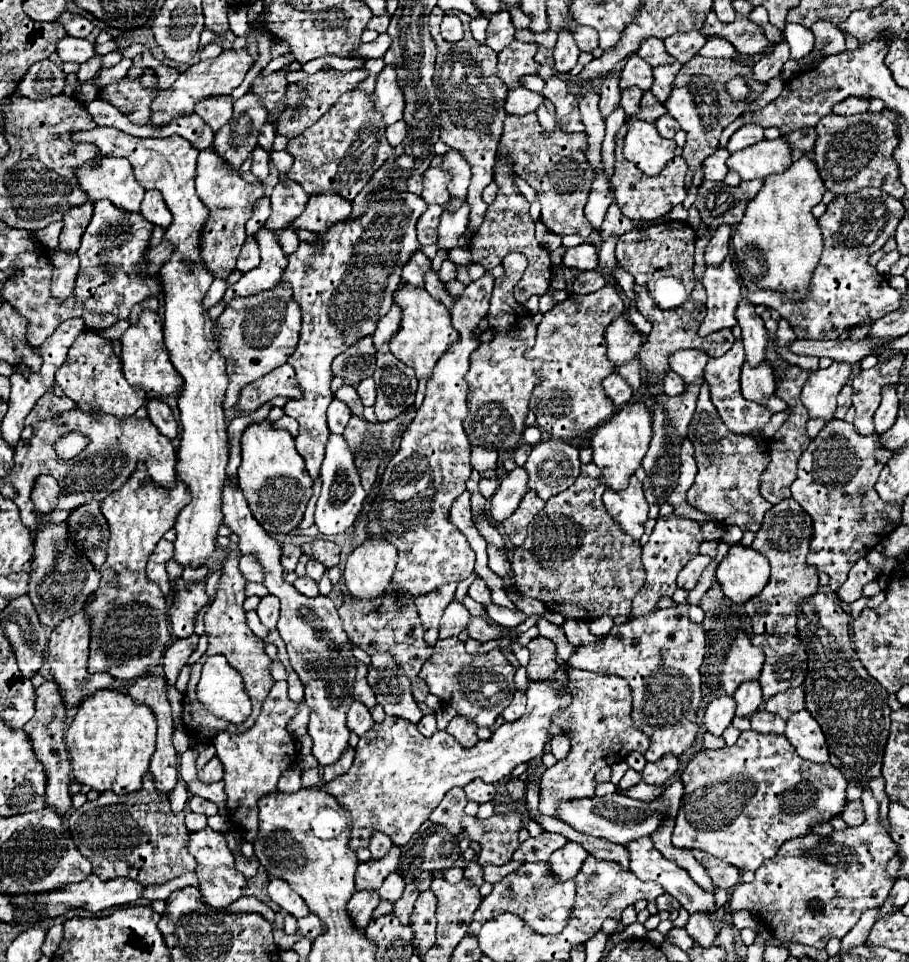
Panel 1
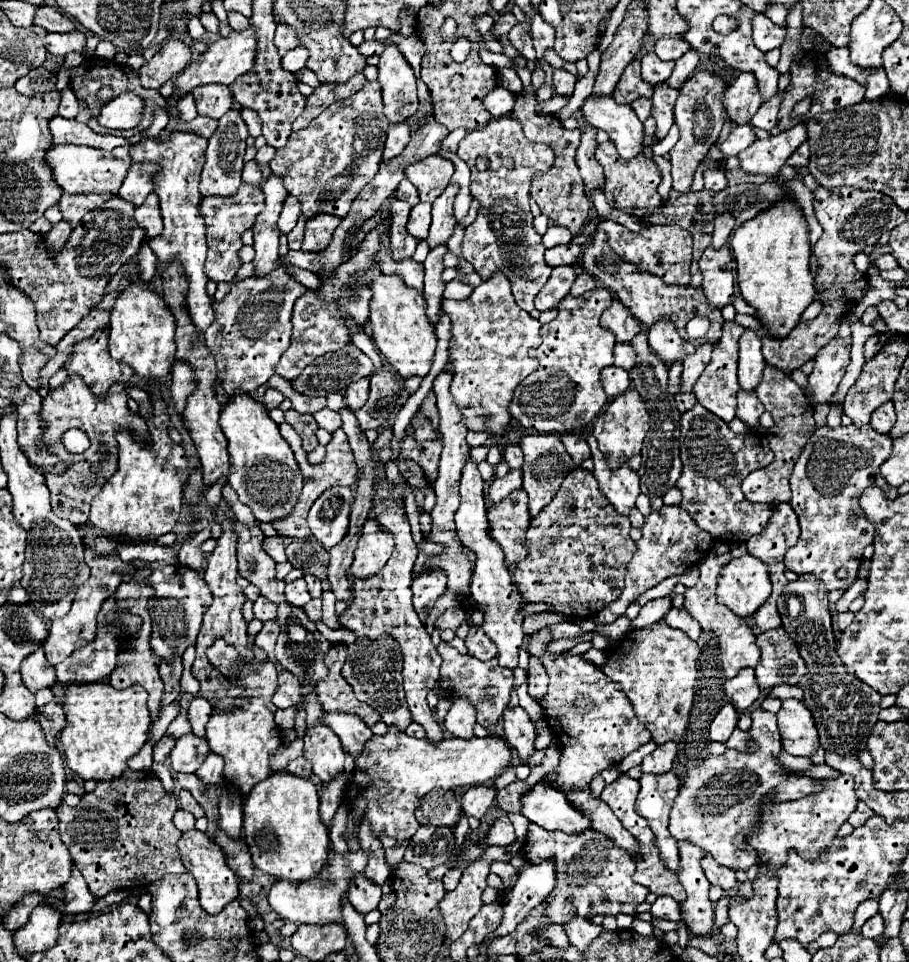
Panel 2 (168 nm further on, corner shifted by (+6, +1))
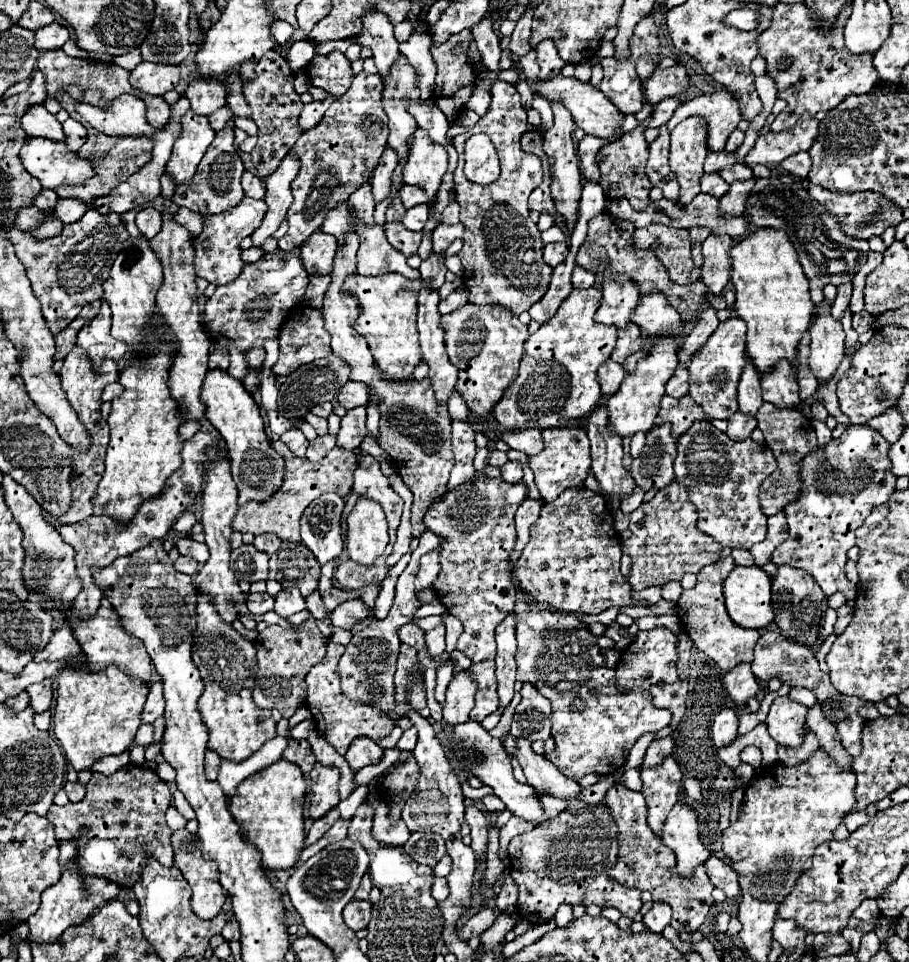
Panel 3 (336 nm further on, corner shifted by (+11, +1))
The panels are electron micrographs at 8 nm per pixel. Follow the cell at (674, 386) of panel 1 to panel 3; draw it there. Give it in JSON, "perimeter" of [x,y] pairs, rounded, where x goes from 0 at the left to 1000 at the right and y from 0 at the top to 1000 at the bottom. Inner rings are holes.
{"perimeter":[[[747,379],[743,390],[734,398],[734,411],[743,413],[743,415],[749,415],[756,409],[758,409],[758,386],[756,386],[754,379]]]}

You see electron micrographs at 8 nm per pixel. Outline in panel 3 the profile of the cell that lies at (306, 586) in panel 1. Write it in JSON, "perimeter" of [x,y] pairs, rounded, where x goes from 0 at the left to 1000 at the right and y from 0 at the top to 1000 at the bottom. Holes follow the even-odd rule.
{"perimeter":[[[316,610],[311,614],[307,614],[307,619],[303,621],[303,637],[309,641],[318,641],[322,637],[329,637],[336,633],[336,623],[331,621],[329,612],[325,610]]]}

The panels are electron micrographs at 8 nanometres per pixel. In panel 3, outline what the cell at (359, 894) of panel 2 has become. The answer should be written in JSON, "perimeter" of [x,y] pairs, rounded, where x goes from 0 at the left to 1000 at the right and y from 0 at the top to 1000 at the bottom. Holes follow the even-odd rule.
{"perimeter":[[[388,935],[386,941],[382,941],[382,945],[377,945],[377,957],[388,968],[402,966],[406,955],[408,955],[408,939],[404,939],[404,937]]]}

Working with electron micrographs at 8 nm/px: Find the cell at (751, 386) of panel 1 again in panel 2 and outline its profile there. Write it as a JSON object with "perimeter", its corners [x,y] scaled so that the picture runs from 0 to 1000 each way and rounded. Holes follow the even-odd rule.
{"perimeter":[[[812,406],[812,427],[810,433],[816,436],[821,442],[829,444],[834,442],[836,431],[840,429],[840,421],[836,419],[836,415],[832,413],[832,406]]]}

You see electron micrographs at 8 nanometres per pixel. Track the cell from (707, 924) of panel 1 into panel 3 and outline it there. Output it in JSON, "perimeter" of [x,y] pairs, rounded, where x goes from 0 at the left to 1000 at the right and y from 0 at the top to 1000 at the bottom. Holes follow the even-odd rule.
{"perimeter":[[[747,833],[732,851],[729,876],[743,885],[745,903],[751,912],[760,912],[760,905],[782,889],[769,872],[769,847],[751,833]]]}

